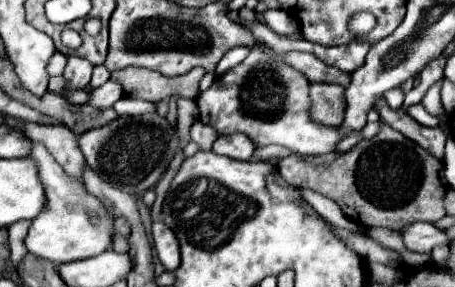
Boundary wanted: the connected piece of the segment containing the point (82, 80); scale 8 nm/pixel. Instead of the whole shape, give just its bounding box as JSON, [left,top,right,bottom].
[64,56,94,88]

